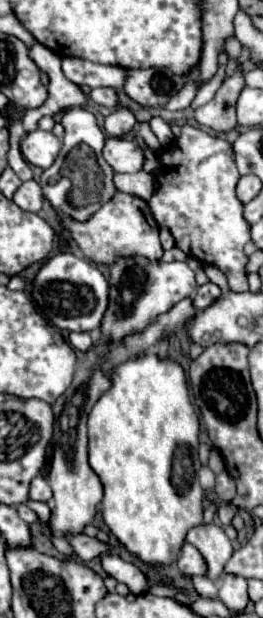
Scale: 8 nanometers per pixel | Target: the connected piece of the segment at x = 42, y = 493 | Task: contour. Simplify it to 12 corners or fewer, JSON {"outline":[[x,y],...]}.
{"outline":[[41,474],[33,478],[29,498],[47,502],[51,486]]}

